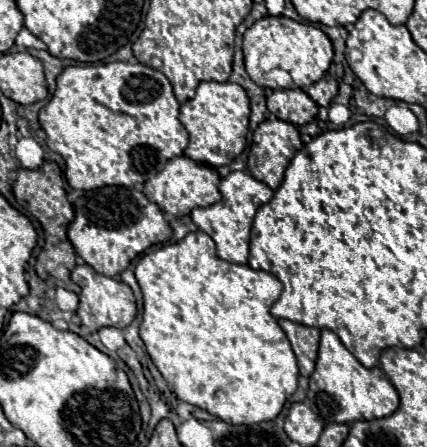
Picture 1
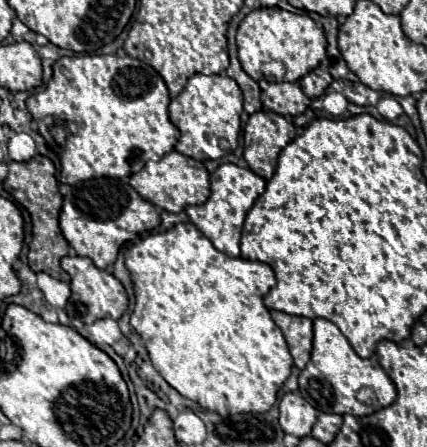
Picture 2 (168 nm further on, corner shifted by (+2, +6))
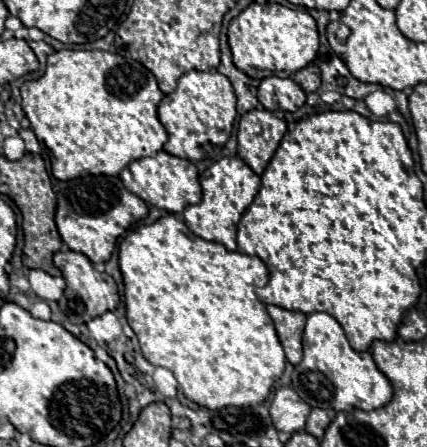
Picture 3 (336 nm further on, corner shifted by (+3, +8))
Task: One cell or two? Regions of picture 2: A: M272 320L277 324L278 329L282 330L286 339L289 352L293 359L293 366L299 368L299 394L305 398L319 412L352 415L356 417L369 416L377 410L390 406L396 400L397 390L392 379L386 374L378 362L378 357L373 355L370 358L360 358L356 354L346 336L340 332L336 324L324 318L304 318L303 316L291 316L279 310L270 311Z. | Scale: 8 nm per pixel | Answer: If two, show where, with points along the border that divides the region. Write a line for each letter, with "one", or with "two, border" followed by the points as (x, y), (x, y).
A: two, border (313, 320), (311, 355), (301, 371)

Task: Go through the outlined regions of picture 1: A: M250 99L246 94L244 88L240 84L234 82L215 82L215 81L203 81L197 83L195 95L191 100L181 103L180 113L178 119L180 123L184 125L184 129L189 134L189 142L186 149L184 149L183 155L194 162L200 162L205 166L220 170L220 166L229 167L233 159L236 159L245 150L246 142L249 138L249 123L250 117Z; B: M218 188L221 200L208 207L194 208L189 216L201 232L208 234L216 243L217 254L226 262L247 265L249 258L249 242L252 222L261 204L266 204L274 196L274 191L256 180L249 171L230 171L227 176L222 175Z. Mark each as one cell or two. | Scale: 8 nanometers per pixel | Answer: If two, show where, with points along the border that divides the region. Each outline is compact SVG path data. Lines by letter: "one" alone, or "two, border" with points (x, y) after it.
A: one
B: one

